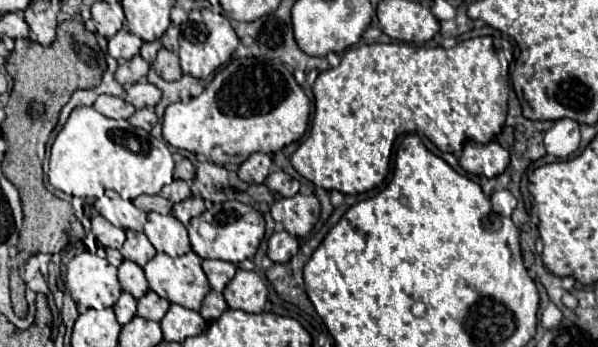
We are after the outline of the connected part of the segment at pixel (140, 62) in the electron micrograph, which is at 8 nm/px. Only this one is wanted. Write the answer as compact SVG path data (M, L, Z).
M132 57L130 61L122 61L120 67L116 69L116 81L122 83L122 85L132 85L132 83L138 83L146 77L150 65L140 57Z

